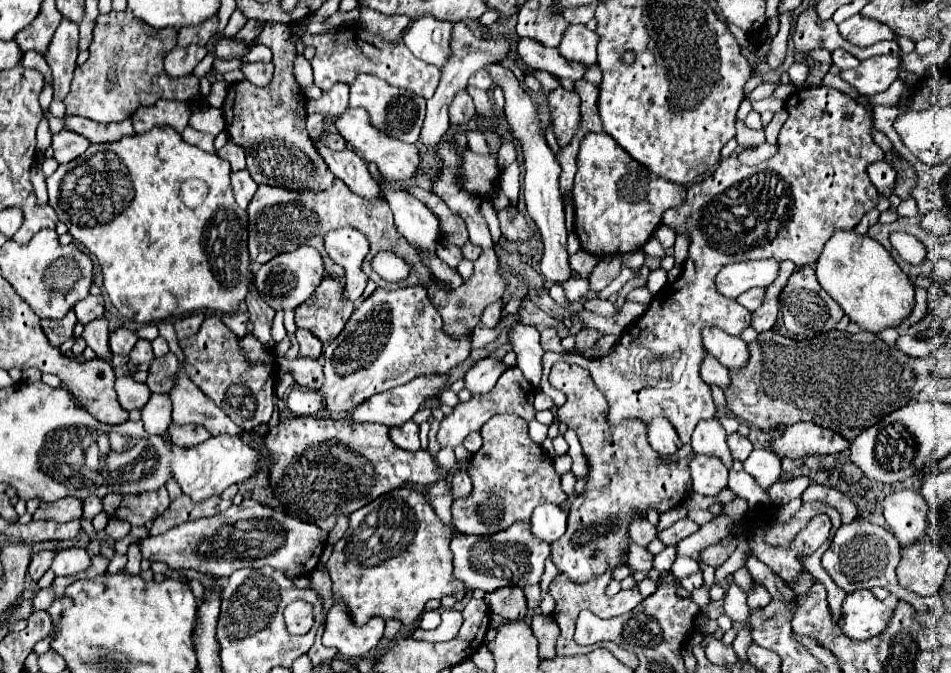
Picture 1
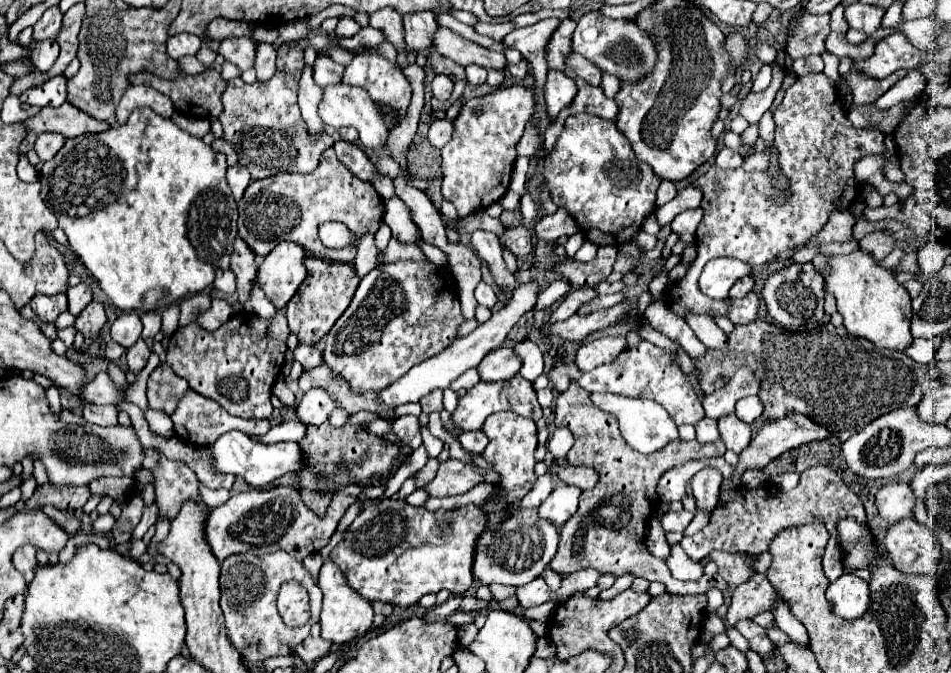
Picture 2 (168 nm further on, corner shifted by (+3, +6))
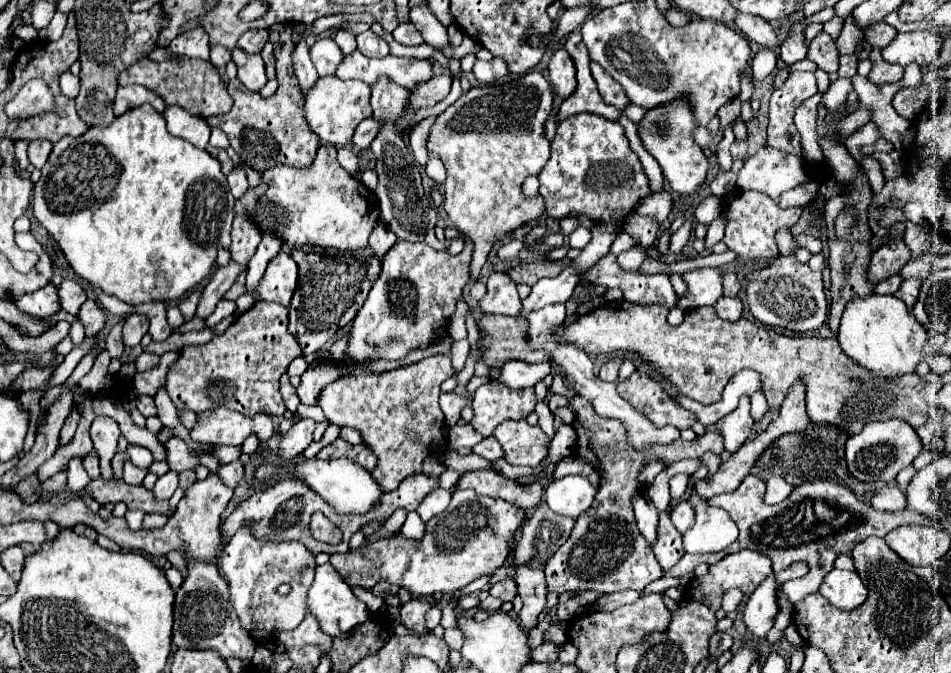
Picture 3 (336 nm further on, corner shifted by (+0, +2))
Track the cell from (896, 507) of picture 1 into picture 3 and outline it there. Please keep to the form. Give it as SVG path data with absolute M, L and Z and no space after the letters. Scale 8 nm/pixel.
M883 485L873 495L871 507L877 511L901 511L907 507L907 497L897 485Z

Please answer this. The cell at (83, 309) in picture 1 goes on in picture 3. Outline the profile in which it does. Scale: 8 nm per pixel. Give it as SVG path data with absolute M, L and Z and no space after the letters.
M65 279L59 285L59 297L61 297L61 307L73 315L77 315L79 307L87 301L85 289L77 281L71 281L71 279Z

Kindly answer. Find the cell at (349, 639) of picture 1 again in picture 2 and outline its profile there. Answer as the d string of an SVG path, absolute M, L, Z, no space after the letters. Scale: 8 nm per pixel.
M324 561L324 565L320 567L318 573L318 587L324 591L324 601L322 601L322 613L320 613L320 627L322 627L322 637L326 641L332 641L336 645L342 645L354 637L364 635L372 621L374 621L374 611L372 605L360 597L348 583L344 573L332 563L332 561Z

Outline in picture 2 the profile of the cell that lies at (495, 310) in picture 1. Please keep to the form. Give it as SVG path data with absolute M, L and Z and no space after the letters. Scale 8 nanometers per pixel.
M480 281L478 283L478 287L476 287L476 301L480 303L480 305L484 305L484 307L488 307L488 309L492 309L494 305L496 305L496 293L494 293L494 289L490 287L490 285L486 285L484 281Z

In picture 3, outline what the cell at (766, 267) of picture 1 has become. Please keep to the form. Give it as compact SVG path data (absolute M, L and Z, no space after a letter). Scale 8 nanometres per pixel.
M703 267L691 273L685 273L683 279L689 285L687 295L679 297L679 307L695 309L703 305L715 305L719 297L723 297L723 281L721 269L717 267Z

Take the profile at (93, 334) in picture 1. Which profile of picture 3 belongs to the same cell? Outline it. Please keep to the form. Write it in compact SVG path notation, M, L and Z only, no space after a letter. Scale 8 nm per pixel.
M87 299L81 305L77 319L85 325L87 337L95 337L105 327L105 313L103 313L103 309L99 309L99 305L93 299Z

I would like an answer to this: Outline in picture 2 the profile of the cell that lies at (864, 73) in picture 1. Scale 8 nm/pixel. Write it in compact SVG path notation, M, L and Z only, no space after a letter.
M896 31L888 37L884 37L876 45L876 51L870 59L856 61L854 69L862 71L870 77L884 79L898 69L914 69L914 67L922 65L924 61L926 61L926 51L920 51L902 33Z

